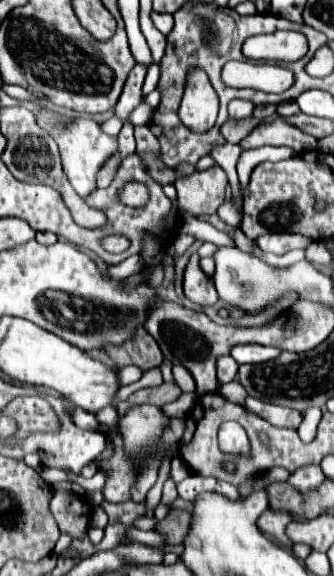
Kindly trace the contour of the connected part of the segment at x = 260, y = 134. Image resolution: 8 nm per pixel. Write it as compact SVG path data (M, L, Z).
M278 117L274 121L260 123L258 127L254 127L254 131L246 139L242 139L240 145L242 149L252 149L260 145L276 145L276 147L284 145L294 149L296 153L302 153L302 151L316 149L318 141L312 135L306 135L300 127Z

